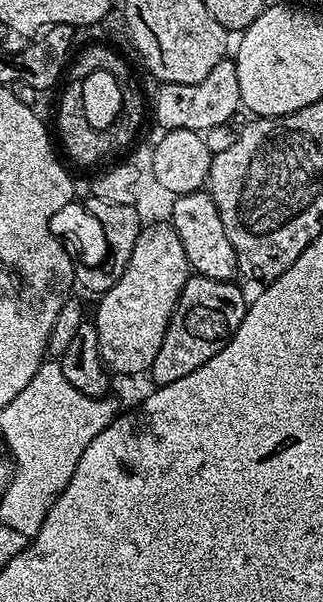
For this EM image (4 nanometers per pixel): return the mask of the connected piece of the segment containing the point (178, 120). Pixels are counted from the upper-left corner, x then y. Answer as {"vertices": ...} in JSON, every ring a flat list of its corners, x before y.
{"vertices":[[230,58,222,59,209,77,197,84,160,82,155,88,155,119,164,132,193,130,208,133,214,127,227,123,241,107,241,85,237,85,237,69]]}

